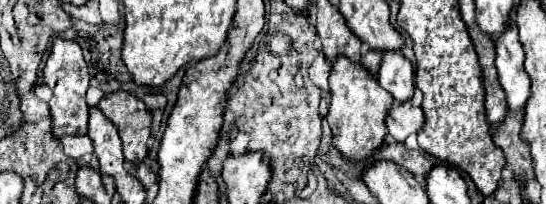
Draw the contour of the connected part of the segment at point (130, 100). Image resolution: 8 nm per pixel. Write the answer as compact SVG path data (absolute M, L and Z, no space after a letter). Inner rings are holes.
M112 92L102 98L98 108L116 124L126 162L138 166L148 156L152 114L142 100L128 92Z

